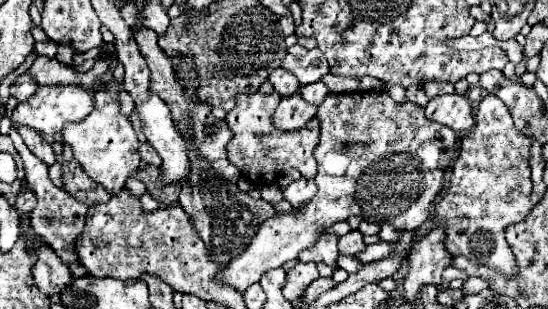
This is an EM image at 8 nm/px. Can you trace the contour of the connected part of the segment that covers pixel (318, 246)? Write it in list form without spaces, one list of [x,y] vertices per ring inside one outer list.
[[[324,233],[312,247],[304,249],[298,255],[300,261],[314,261],[314,263],[324,261],[326,265],[332,267],[336,267],[336,257],[338,257],[338,237],[332,233]]]

